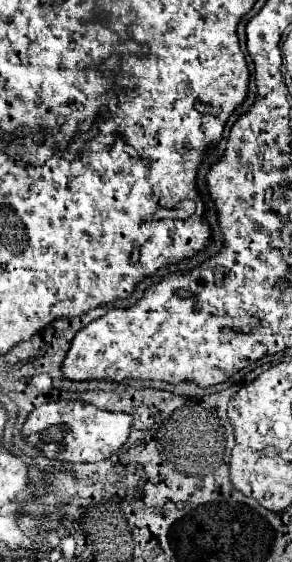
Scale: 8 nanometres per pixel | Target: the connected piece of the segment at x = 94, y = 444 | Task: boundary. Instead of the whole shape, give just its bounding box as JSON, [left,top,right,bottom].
[21,400,133,462]

